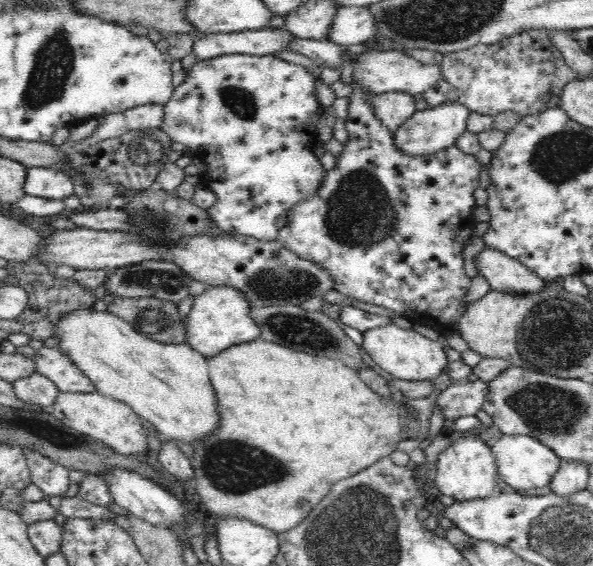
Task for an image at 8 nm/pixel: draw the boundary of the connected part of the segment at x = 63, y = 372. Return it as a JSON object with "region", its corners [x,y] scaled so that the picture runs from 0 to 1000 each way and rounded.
{"region":[[[79,611],[61,618],[57,631],[59,655],[81,666],[84,673],[99,684],[99,691],[111,694],[155,694],[160,691],[160,680],[142,663],[137,652],[105,625],[96,613]]]}

